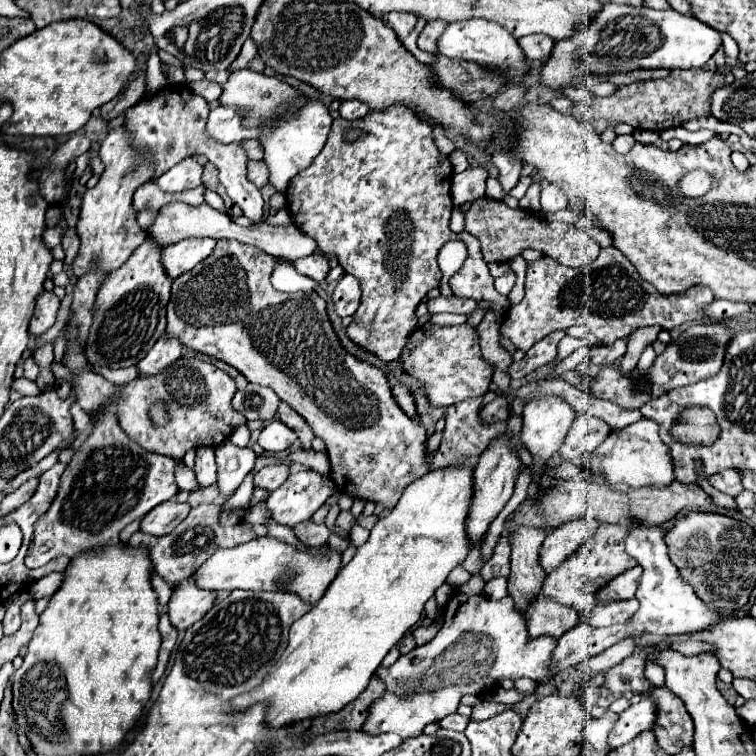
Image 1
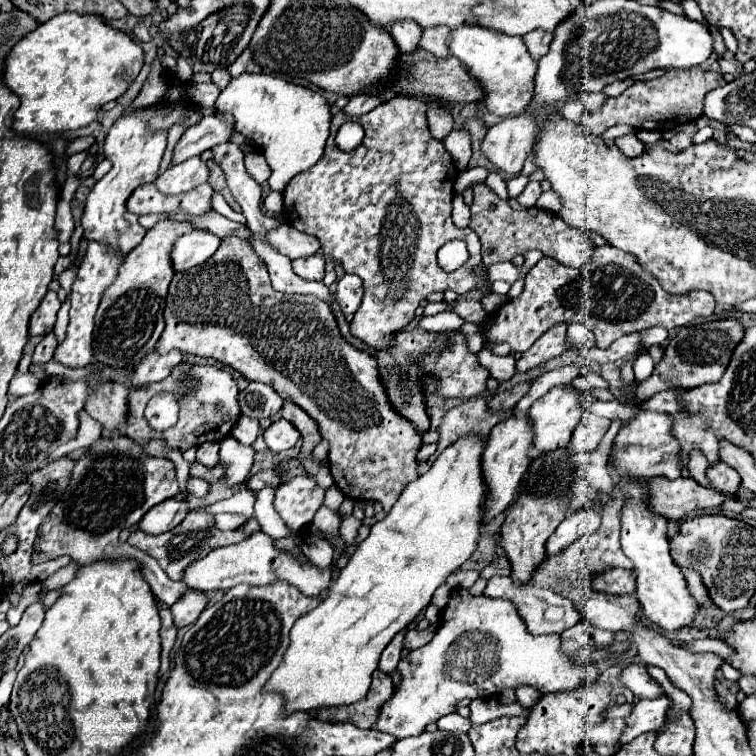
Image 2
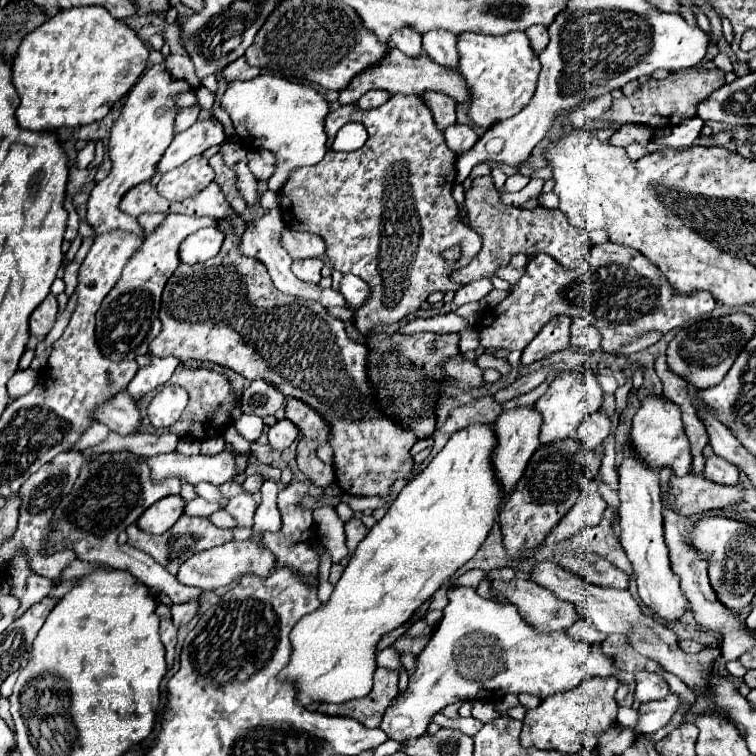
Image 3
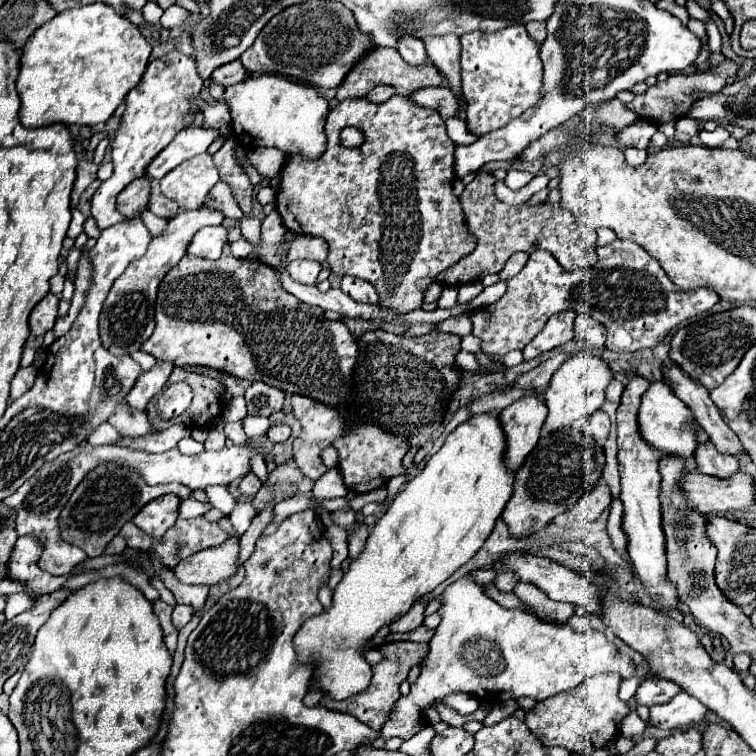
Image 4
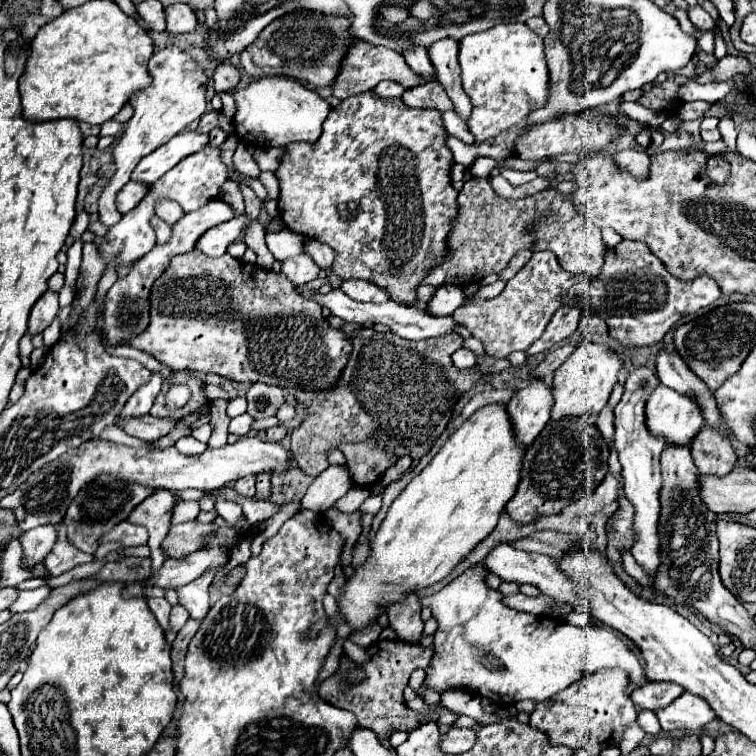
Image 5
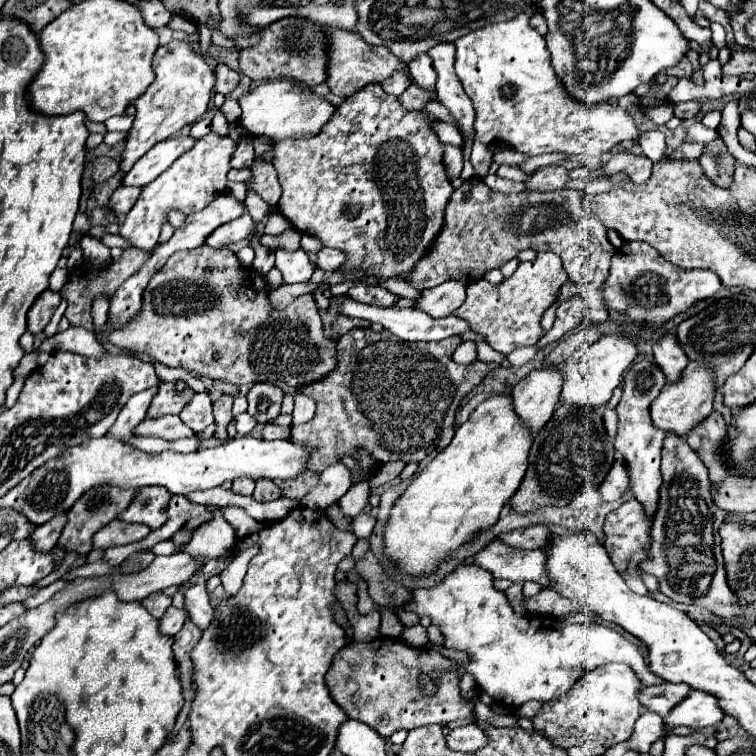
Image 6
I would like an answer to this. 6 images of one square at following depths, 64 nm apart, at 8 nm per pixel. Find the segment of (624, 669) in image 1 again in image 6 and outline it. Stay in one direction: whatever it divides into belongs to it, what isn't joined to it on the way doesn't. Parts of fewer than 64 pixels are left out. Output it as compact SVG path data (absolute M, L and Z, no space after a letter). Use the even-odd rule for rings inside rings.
M662 682L658 686L642 688L640 694L638 694L638 700L640 700L640 704L644 708L648 708L648 710L662 716L662 714L668 714L688 692L690 692L688 686Z

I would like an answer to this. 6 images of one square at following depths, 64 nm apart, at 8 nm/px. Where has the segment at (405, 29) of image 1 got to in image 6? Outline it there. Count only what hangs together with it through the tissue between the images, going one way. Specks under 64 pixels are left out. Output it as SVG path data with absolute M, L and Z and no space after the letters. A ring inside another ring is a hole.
M428 54L416 56L410 62L408 68L410 68L414 84L418 84L418 86L422 86L426 90L434 88L434 84L436 84L436 72L434 72L434 66L432 66L432 58Z

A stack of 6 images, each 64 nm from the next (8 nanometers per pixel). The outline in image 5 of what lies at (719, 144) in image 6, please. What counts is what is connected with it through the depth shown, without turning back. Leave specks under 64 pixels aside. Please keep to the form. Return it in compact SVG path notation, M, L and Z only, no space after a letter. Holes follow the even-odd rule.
M712 156L712 158L710 158L710 162L708 162L708 174L710 174L710 178L712 178L714 182L718 182L718 184L726 182L728 172L730 172L730 170L728 170L726 162L724 162L720 156Z

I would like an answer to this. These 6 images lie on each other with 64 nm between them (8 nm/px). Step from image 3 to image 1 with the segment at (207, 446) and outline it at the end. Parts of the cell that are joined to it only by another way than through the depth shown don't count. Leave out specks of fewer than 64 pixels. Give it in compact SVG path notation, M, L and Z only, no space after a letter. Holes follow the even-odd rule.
M196 450L196 466L194 466L196 482L200 488L212 486L216 482L216 462L214 462L214 450Z

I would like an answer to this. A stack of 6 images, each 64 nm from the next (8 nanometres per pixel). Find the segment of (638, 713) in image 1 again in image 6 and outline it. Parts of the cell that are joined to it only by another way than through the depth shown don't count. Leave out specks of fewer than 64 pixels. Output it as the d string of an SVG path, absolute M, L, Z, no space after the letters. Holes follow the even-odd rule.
M694 690L684 700L680 700L678 706L674 706L674 710L670 710L664 716L664 726L666 728L686 726L686 728L702 730L706 726L718 724L722 718L724 714L722 710L718 710L714 698L710 698L710 694L702 694Z

